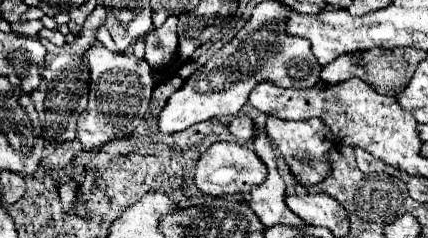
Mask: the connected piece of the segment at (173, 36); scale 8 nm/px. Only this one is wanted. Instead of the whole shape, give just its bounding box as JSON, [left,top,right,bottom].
[145,16,177,70]

